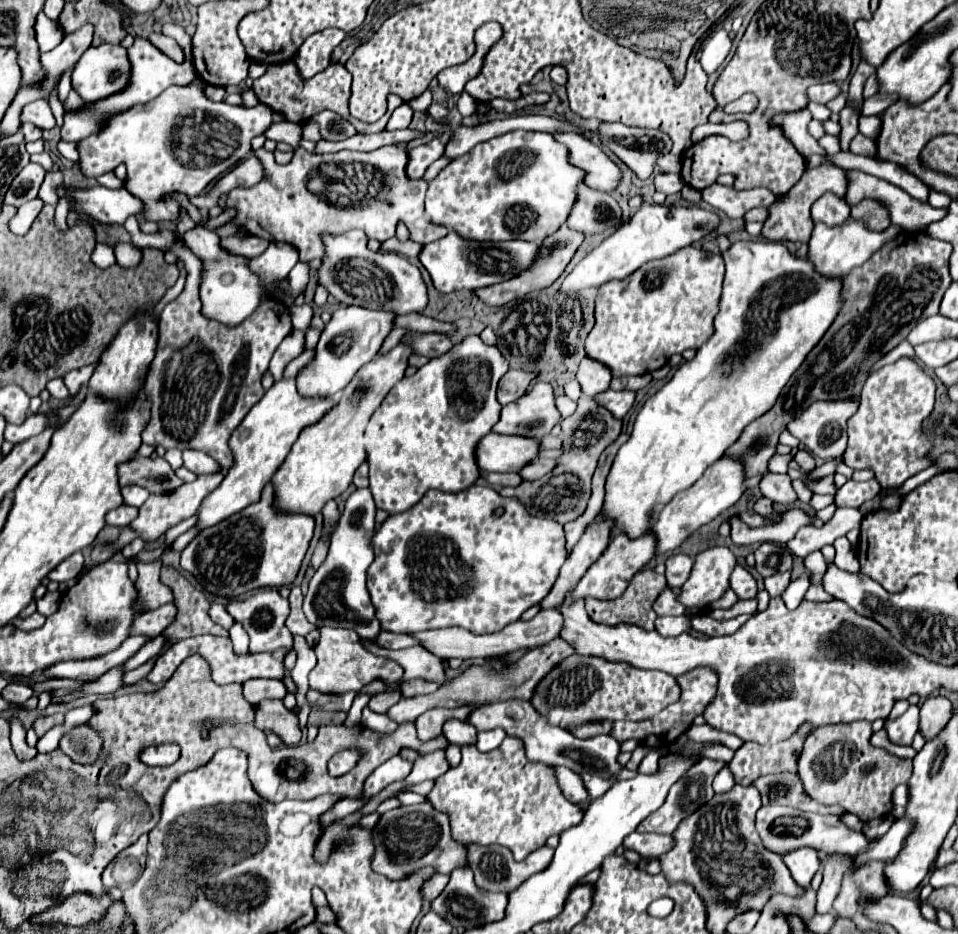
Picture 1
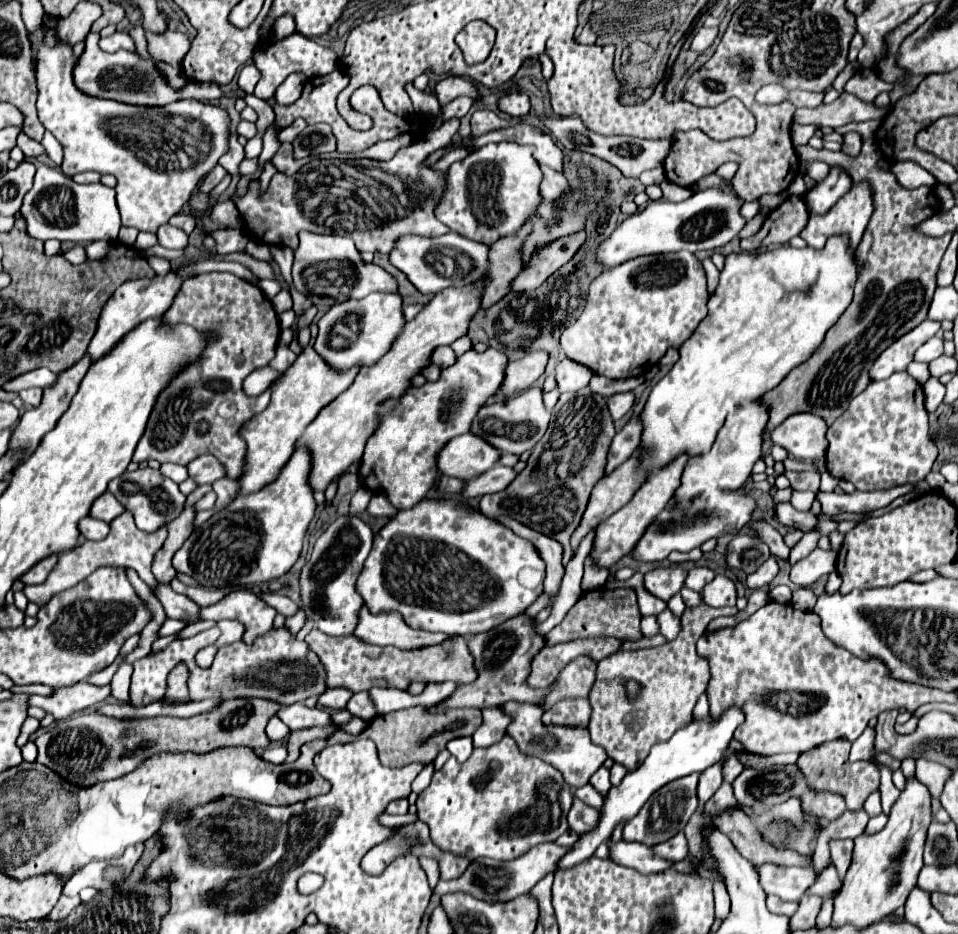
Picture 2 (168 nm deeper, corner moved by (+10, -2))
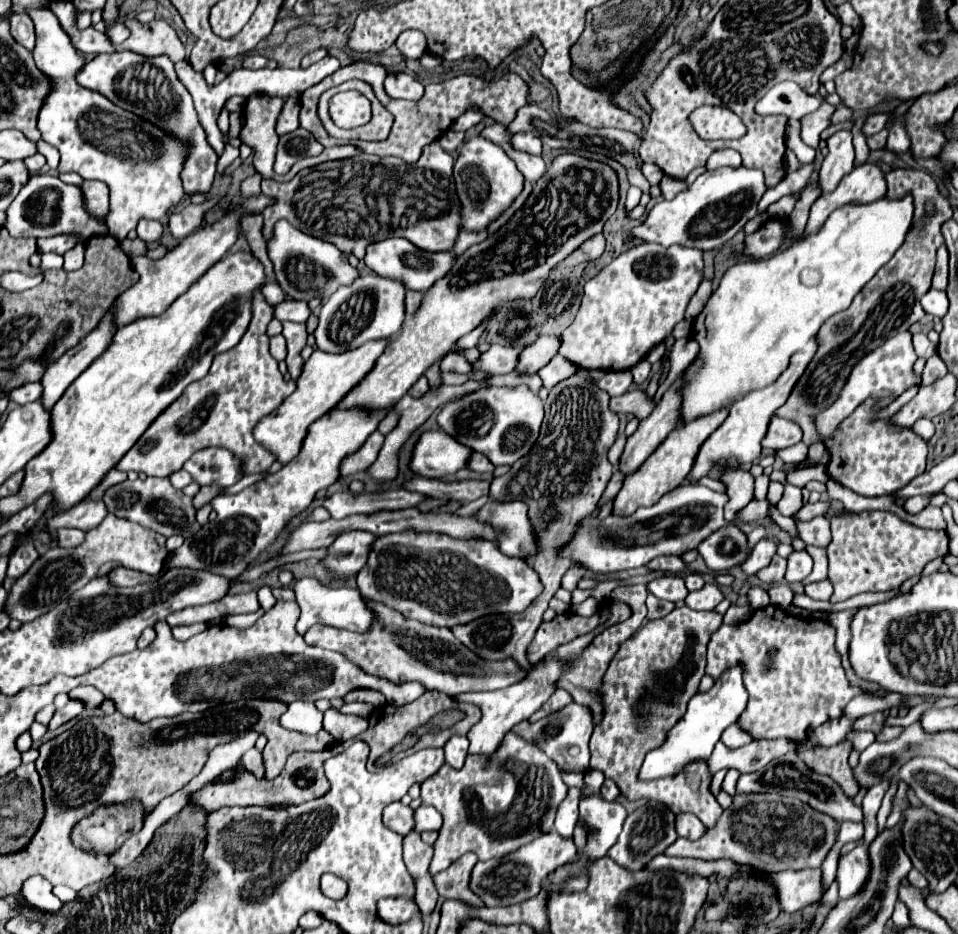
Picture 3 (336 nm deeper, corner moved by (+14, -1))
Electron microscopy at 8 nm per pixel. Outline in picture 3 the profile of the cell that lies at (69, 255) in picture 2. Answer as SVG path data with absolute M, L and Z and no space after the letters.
M44 253L40 267L42 269L60 269L62 263L64 263L62 255L58 255L58 253Z

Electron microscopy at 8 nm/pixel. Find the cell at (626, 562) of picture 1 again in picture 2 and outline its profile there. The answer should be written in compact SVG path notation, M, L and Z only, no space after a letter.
M688 454L678 456L676 460L672 460L672 464L666 464L664 468L660 468L660 472L654 472L642 484L642 488L632 496L632 500L626 506L622 506L610 518L606 518L604 522L598 524L594 546L592 546L592 556L594 556L594 562L598 566L610 568L622 556L626 556L626 554L632 552L632 548L636 546L636 542L640 540L640 536L644 534L644 530L652 524L652 520L664 510L664 506L668 504L668 500L674 496L674 490L680 486L680 476L682 476L682 470L684 470L686 462L688 462Z

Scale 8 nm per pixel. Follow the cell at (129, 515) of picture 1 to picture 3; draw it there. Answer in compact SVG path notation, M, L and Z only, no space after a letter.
M58 529L58 543L60 547L76 547L84 541L84 531L80 529Z

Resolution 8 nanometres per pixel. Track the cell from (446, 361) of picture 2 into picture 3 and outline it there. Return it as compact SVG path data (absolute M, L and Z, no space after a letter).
M446 353L440 359L440 369L442 371L456 371L456 373L470 373L470 363L458 353Z

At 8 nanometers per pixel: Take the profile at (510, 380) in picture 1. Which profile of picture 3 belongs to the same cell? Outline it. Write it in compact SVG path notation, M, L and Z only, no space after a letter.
M554 335L538 337L536 343L528 345L528 347L520 353L516 371L518 371L520 375L526 375L526 373L538 373L544 365L550 363L550 359L556 355L558 347L560 347L560 341L558 341Z

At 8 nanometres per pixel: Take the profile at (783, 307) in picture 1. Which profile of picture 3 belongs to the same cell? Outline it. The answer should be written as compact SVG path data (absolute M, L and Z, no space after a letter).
M906 195L900 201L880 199L868 205L852 205L834 211L816 235L800 237L798 243L788 249L780 249L768 259L748 259L734 263L722 277L718 289L710 295L702 313L694 319L692 339L698 341L700 351L696 359L686 367L682 375L682 405L680 423L694 421L698 417L716 413L730 407L736 399L750 391L764 389L788 367L790 357L800 351L824 325L830 315L848 309L854 295L886 265L896 249L904 243L904 235L912 223L912 197Z

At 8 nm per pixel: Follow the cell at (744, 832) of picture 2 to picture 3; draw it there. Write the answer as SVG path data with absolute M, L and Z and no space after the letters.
M674 609L662 619L648 621L636 635L622 643L598 687L604 713L594 725L590 739L592 769L600 769L606 777L614 779L624 797L630 801L662 801L676 813L696 815L706 827L714 827L722 815L720 803L708 791L712 777L706 763L688 767L684 773L664 781L638 781L638 771L644 755L664 743L666 733L678 723L688 701L696 695L706 667L708 639L720 625L722 613L718 611Z

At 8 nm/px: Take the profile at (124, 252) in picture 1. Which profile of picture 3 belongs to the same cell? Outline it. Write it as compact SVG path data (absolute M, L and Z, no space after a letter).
M78 243L78 245L72 247L70 251L66 251L66 253L64 253L64 269L66 269L66 271L76 271L76 269L80 269L82 263L84 263L84 251L86 251L84 243Z

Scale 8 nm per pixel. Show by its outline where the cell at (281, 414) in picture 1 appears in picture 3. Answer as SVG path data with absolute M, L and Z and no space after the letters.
M372 341L340 355L314 349L310 359L304 363L300 377L296 379L296 391L288 399L284 399L284 403L274 413L264 415L256 423L254 439L272 455L276 455L276 461L280 461L282 465L290 463L298 455L310 423L328 413L356 383L360 383L360 379L364 379L364 375L374 367L376 357L382 355L384 347L386 341Z

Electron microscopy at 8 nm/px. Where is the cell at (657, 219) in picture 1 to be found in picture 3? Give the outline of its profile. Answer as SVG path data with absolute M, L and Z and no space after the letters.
M720 167L716 171L706 171L700 175L686 191L676 195L672 201L656 203L644 217L640 225L630 231L632 241L658 243L662 247L680 245L694 247L700 251L718 249L730 241L748 219L752 219L758 209L758 201L764 195L764 175L756 169L746 167Z

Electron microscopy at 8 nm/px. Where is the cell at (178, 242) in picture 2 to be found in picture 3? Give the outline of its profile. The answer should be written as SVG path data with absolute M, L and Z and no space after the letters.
M142 219L138 223L138 237L144 241L144 243L158 243L160 237L164 233L164 225L160 221L148 221L148 219Z

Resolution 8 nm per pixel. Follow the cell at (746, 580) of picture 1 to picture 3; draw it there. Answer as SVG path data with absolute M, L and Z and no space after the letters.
M706 583L702 589L688 593L686 605L692 607L694 611L710 611L714 609L720 601L724 601L724 593L716 583Z

